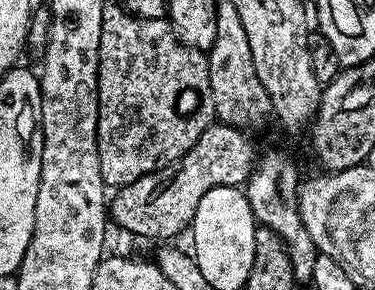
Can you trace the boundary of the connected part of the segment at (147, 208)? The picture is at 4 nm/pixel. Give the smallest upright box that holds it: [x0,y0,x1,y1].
[110,121,258,241]

